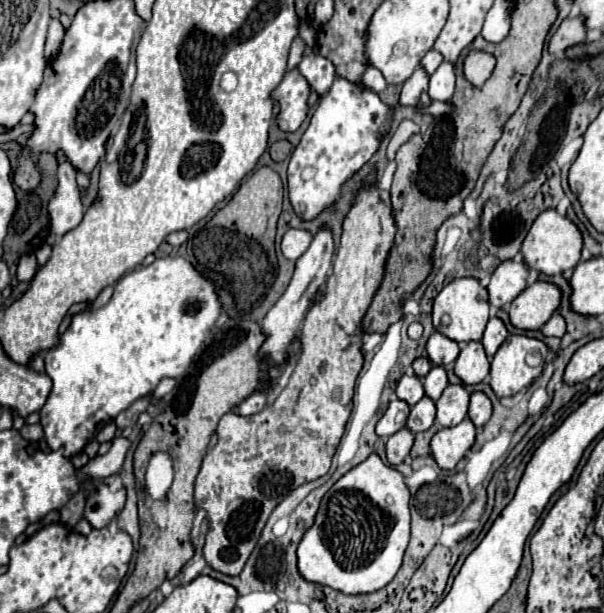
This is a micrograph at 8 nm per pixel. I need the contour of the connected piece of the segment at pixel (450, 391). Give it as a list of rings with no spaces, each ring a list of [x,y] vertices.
[[[457,384],[447,386],[437,404],[437,422],[441,426],[455,426],[469,414],[469,392]]]

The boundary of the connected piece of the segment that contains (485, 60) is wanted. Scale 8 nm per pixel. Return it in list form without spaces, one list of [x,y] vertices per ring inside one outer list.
[[[471,52],[465,58],[465,78],[473,86],[483,86],[491,78],[491,72],[495,70],[495,64],[497,64],[497,60],[491,54]]]

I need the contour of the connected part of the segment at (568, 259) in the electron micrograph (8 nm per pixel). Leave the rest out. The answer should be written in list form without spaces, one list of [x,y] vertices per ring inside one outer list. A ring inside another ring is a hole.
[[[545,210],[535,218],[521,246],[521,252],[529,268],[535,268],[547,276],[555,276],[577,266],[577,262],[581,260],[581,248],[583,248],[583,234],[579,232],[579,228],[567,216],[559,214],[557,210]]]

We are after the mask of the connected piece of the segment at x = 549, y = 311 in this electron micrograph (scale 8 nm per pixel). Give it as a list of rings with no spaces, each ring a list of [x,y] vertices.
[[[537,280],[525,288],[511,304],[511,324],[521,330],[539,330],[561,304],[561,288],[553,282]]]

